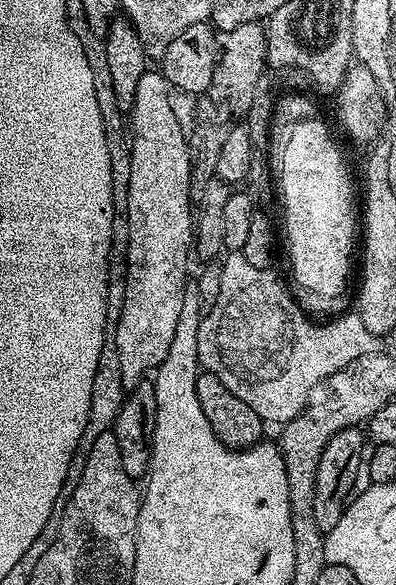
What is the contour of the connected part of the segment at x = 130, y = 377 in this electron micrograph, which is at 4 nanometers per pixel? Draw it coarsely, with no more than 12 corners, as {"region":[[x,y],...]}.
{"region":[[139,85],[124,388],[162,368],[193,251],[188,138]]}

